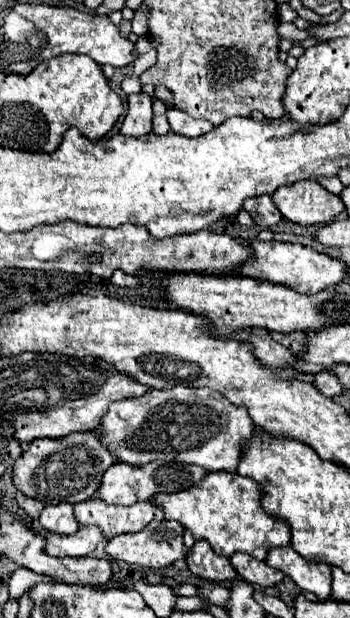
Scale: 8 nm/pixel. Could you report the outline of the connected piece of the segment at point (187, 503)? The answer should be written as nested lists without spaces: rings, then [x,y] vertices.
[[[209,472],[193,488],[157,494],[155,504],[165,512],[167,520],[179,520],[183,528],[189,528],[195,540],[207,540],[217,554],[231,556],[235,552],[251,554],[257,560],[265,560],[271,548],[283,548],[291,542],[291,528],[287,522],[273,518],[261,506],[263,488],[253,480],[231,472]]]

